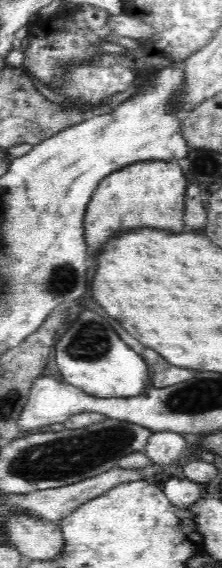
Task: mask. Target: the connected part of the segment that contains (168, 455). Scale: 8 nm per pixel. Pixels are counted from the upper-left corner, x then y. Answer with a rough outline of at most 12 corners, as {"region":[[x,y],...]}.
{"region":[[153,432],[144,451],[170,466],[187,452],[177,432]]}

